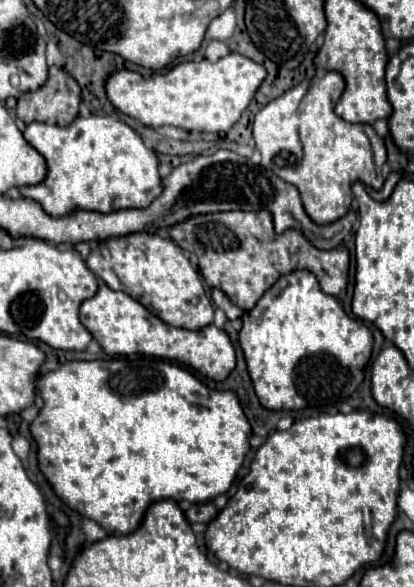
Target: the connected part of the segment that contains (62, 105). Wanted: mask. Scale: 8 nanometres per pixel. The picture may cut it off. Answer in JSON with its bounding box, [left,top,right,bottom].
[17,66,79,126]

